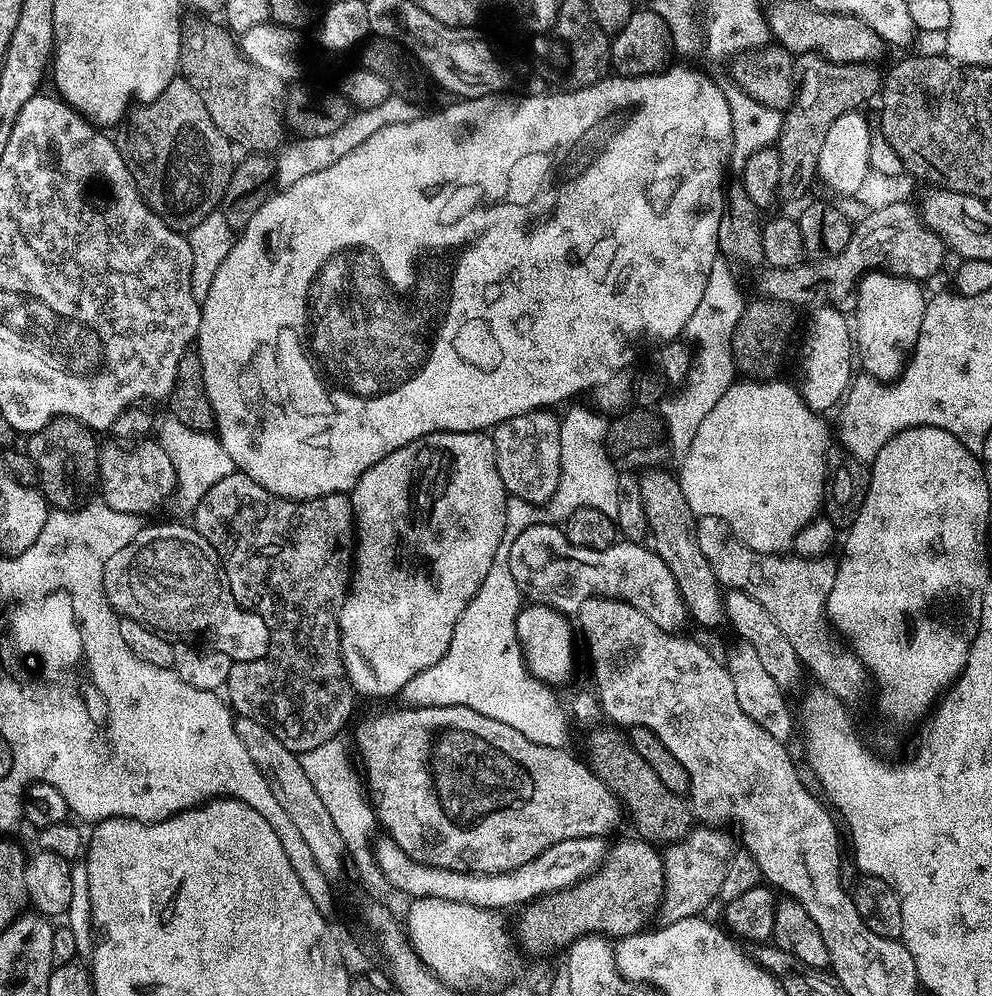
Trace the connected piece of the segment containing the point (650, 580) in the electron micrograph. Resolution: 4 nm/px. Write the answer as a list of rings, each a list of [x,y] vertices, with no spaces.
[[[555,524],[532,525],[514,538],[510,549],[510,574],[514,574],[514,582],[518,582],[518,590],[525,601],[533,604],[544,604],[555,612],[565,614],[579,613],[582,602],[591,596],[608,596],[612,600],[625,600],[634,610],[646,614],[654,626],[667,632],[676,632],[689,619],[684,599],[676,588],[674,574],[670,574],[670,566],[662,562],[662,558],[651,547],[640,542],[618,542],[606,550],[586,550],[582,546],[574,546],[564,537],[563,527]]]

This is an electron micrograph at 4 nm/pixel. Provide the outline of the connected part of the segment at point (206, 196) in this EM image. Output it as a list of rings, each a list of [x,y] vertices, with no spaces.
[[[183,78],[174,79],[170,82],[170,86],[166,86],[166,90],[162,90],[162,94],[158,94],[158,98],[137,103],[127,113],[122,124],[123,128],[124,144],[122,140],[122,151],[126,166],[130,170],[130,174],[134,178],[144,201],[150,206],[150,210],[154,210],[154,214],[158,214],[158,218],[162,218],[162,222],[166,222],[166,226],[170,226],[176,232],[186,234],[191,228],[198,226],[198,222],[202,222],[202,218],[206,218],[211,212],[215,212],[221,207],[220,199],[225,199],[228,183],[232,180],[232,169],[234,167],[232,151],[234,151],[234,145],[227,136],[222,134],[222,130],[218,130],[218,126],[214,126],[214,118],[210,118],[210,114],[206,111],[206,105],[203,104],[202,98],[198,95],[198,90],[194,90],[194,86],[190,86],[190,82],[186,82]]]

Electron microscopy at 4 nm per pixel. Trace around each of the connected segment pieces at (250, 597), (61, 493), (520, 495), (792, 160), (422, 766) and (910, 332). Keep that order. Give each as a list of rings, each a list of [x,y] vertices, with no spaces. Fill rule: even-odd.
[[[237,470],[206,490],[194,515],[196,532],[220,555],[234,598],[242,607],[258,613],[268,627],[268,652],[257,660],[238,660],[230,666],[226,700],[233,713],[265,724],[286,750],[297,754],[335,741],[352,716],[354,697],[340,649],[338,615],[348,595],[354,567],[356,529],[351,499],[339,492],[313,500],[287,500]]]
[[[59,416],[42,430],[27,437],[26,451],[29,458],[38,466],[39,489],[49,505],[56,510],[71,510],[81,507],[100,482],[101,445],[96,445],[97,433],[82,422]]]
[[[536,409],[516,415],[496,425],[491,431],[495,465],[509,497],[543,507],[552,501],[561,478],[561,432],[559,419],[550,410]]]
[[[815,52],[803,53],[802,60],[808,65],[805,68],[803,65],[799,73],[796,100],[783,113],[784,126],[778,141],[782,162],[780,195],[784,198],[802,195],[811,186],[812,179],[817,179],[818,154],[822,154],[830,126],[834,126],[842,114],[863,109],[867,100],[875,101],[882,88],[882,72],[875,68],[875,63],[836,64],[833,60],[818,58]]]
[[[415,706],[399,707],[400,708],[392,708],[389,712],[380,712],[373,720],[362,721],[356,728],[356,748],[360,751],[361,762],[364,763],[364,776],[368,779],[368,786],[366,782],[366,788],[372,791],[372,796],[370,794],[370,804],[374,809],[379,827],[381,829],[384,827],[385,830],[388,831],[385,832],[387,839],[400,847],[411,860],[418,864],[424,864],[427,868],[443,868],[449,872],[466,872],[471,869],[473,873],[486,876],[507,874],[518,870],[520,866],[526,866],[535,856],[542,854],[544,850],[563,840],[569,840],[570,838],[590,838],[591,836],[607,837],[609,835],[608,831],[615,826],[616,819],[622,816],[622,805],[620,801],[616,799],[616,795],[600,781],[600,777],[596,775],[585,761],[584,765],[578,757],[571,756],[571,754],[568,753],[569,749],[567,747],[551,748],[550,746],[538,746],[538,742],[530,742],[530,738],[526,738],[526,734],[518,734],[518,730],[514,730],[514,726],[510,726],[506,722],[498,722],[498,718],[486,718],[486,714],[478,714],[478,710],[470,710],[466,706],[438,706],[437,708],[417,708]]]
[[[868,272],[857,285],[854,300],[854,342],[858,362],[867,375],[891,382],[903,371],[907,352],[915,347],[925,318],[927,295],[919,281],[892,276],[885,272]]]

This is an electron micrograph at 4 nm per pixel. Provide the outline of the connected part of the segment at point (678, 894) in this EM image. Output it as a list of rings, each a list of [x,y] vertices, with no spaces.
[[[696,826],[687,839],[665,847],[662,855],[664,858],[663,923],[673,924],[682,918],[701,915],[705,911],[703,908],[720,895],[722,878],[726,874],[730,855],[727,838],[721,831],[710,826]]]

